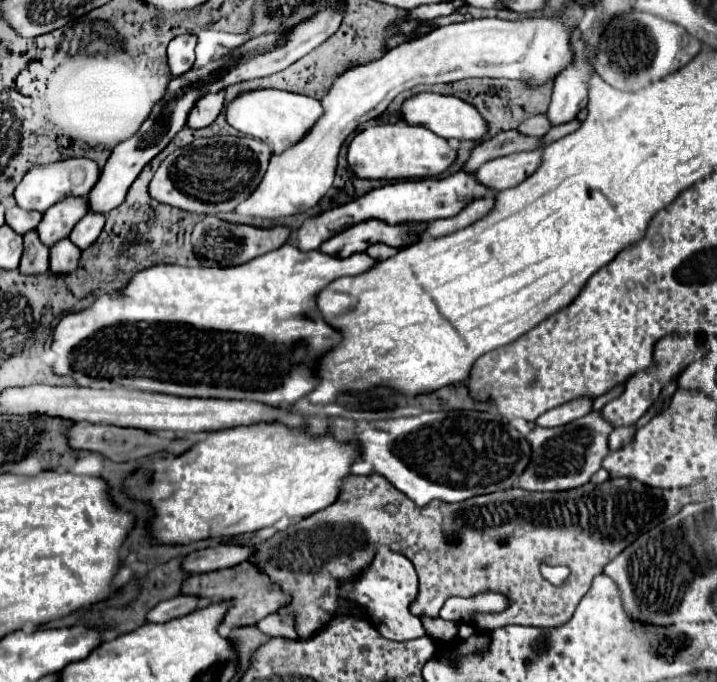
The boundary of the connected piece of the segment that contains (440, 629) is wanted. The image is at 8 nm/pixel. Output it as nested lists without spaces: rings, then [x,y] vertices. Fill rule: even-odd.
[[[421,618],[427,634],[435,640],[441,640],[443,644],[451,642],[457,638],[457,624],[453,622],[443,622],[441,618]]]

